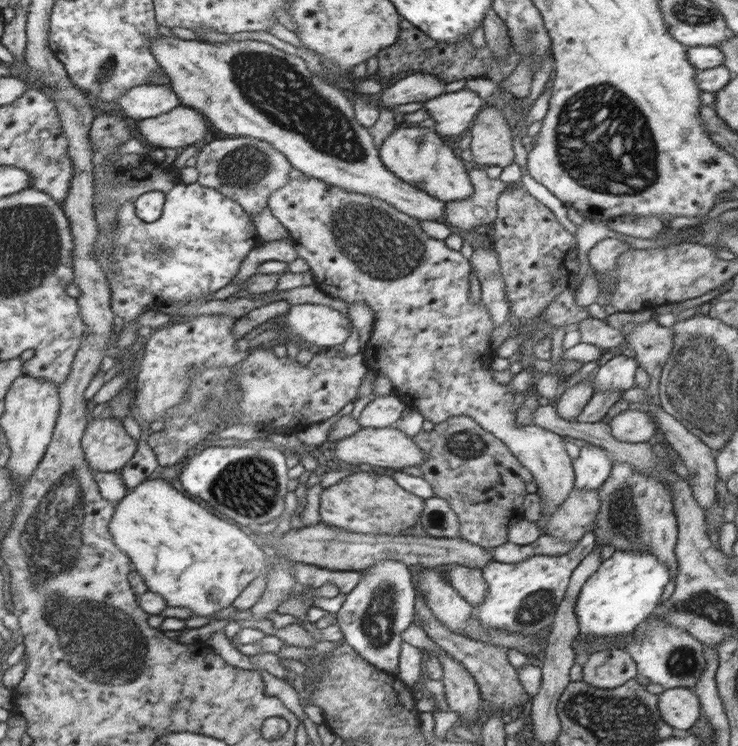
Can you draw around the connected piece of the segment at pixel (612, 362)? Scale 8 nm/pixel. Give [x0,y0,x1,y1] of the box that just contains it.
[592,353,637,392]

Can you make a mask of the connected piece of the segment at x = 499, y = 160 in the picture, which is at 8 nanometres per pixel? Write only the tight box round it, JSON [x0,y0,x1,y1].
[467,104,514,168]

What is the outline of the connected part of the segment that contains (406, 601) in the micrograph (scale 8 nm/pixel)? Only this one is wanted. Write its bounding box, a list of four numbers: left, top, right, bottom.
[336,561,413,674]

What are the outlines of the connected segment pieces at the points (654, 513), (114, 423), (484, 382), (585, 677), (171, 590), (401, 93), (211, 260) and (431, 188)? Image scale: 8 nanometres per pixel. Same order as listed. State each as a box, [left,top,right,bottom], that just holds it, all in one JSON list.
[[593,461,679,579],[82,417,139,472],[267,177,573,530],[581,648,637,689],[110,480,273,616],[379,74,445,110],[100,183,257,327],[378,126,473,202]]

